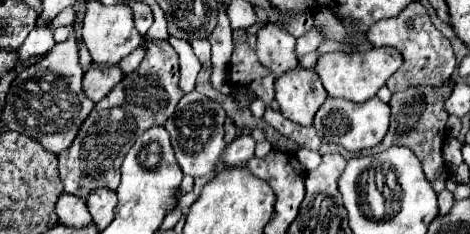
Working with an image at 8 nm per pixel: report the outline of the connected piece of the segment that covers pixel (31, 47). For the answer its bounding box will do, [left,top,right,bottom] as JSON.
[19,22,55,60]

